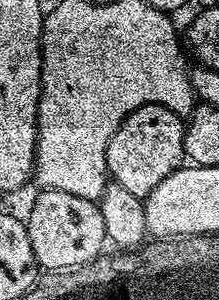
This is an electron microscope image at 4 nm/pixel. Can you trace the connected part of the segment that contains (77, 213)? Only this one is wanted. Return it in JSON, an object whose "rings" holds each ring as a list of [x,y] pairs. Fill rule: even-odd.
{"rings":[[[42,189],[39,194],[24,220],[28,239],[32,239],[34,260],[43,270],[87,263],[103,252],[102,244],[106,245],[108,240],[98,201],[80,199],[80,195],[55,189]]]}

